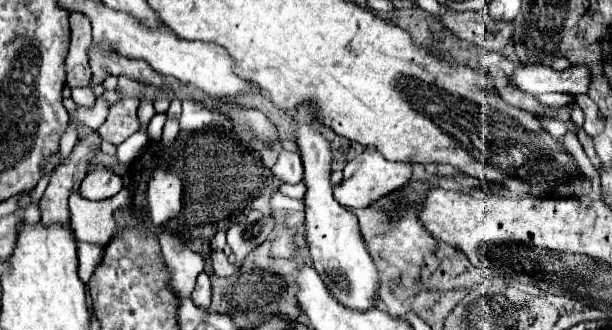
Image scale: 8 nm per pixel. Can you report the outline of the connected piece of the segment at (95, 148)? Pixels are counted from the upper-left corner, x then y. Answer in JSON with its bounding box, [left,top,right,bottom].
[39,131,101,225]

